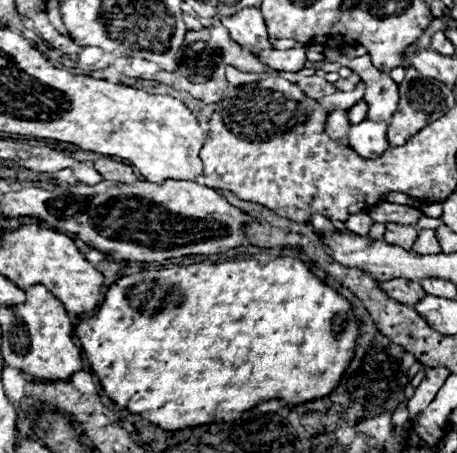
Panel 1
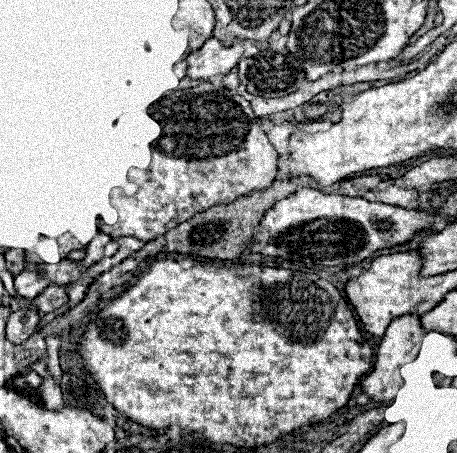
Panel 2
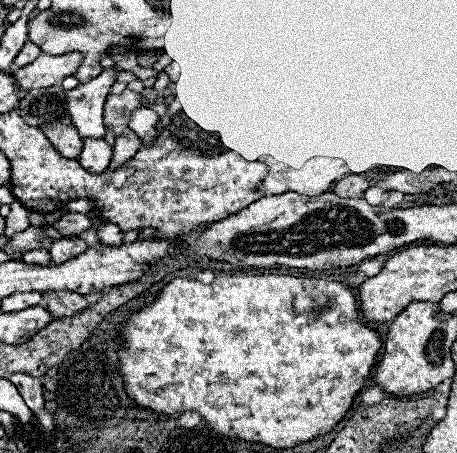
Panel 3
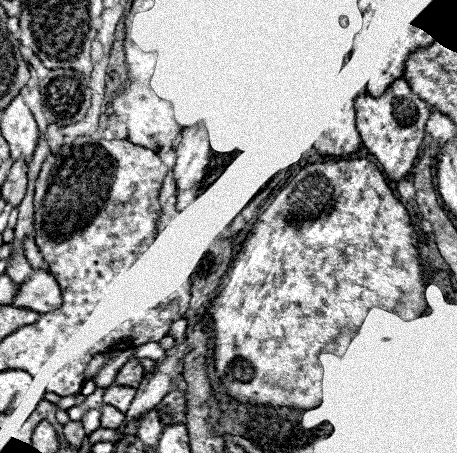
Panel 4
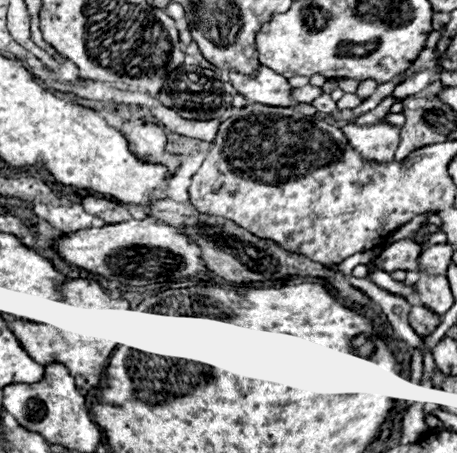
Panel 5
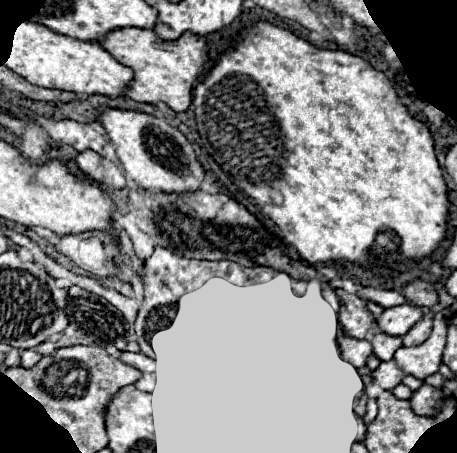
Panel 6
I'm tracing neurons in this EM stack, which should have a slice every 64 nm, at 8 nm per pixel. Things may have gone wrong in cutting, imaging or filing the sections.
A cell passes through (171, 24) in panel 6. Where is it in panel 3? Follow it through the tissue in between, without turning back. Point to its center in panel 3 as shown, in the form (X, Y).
(418, 347)

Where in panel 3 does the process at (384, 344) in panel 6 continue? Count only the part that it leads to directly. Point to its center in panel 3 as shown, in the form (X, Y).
(38, 256)

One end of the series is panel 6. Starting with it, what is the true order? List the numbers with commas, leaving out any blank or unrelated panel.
6, 5, 2, 4, 1, 3

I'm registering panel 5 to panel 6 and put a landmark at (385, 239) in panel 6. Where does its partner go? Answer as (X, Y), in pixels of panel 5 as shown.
(365, 341)

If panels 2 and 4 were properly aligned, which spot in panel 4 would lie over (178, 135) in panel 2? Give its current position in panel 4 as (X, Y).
(72, 215)

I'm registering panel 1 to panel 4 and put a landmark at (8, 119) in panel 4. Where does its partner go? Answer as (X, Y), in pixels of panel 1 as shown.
(248, 25)

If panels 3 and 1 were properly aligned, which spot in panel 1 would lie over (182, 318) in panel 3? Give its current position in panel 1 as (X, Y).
(283, 301)

